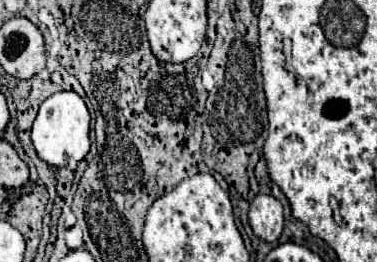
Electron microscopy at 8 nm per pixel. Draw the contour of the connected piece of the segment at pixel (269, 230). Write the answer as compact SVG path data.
M257 195L249 207L249 223L259 239L277 243L285 225L283 205L273 195Z

